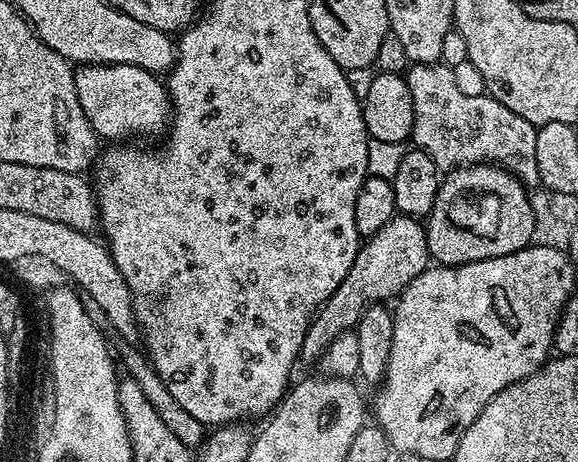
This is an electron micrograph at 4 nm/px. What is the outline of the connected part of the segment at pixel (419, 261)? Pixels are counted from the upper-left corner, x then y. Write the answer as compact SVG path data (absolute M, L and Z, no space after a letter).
M393 216L391 222L383 226L383 230L368 237L358 247L355 262L351 262L351 270L347 270L347 278L339 282L335 294L327 298L327 302L313 317L303 338L300 359L320 361L325 349L337 336L356 329L359 318L372 304L389 302L389 299L392 301L400 297L408 284L415 282L415 278L419 278L419 274L423 274L430 264L426 225L411 216Z

